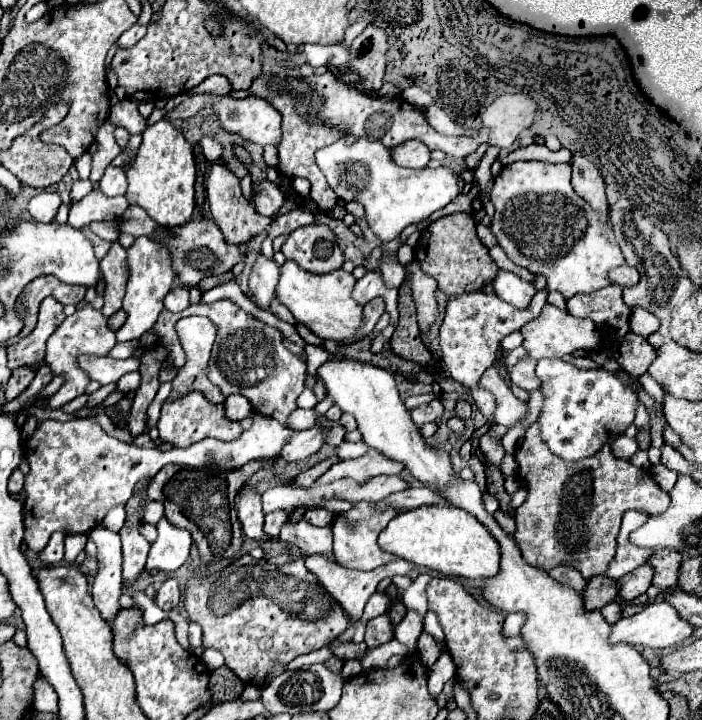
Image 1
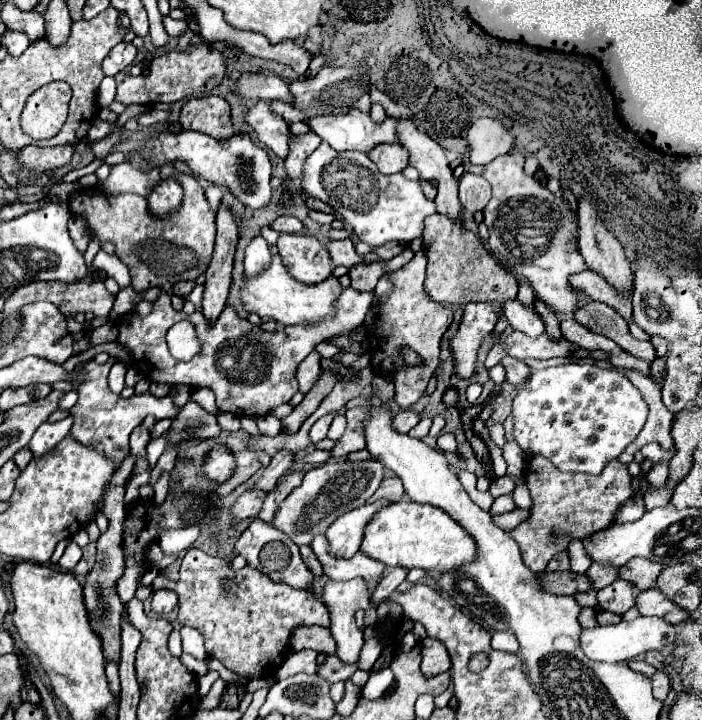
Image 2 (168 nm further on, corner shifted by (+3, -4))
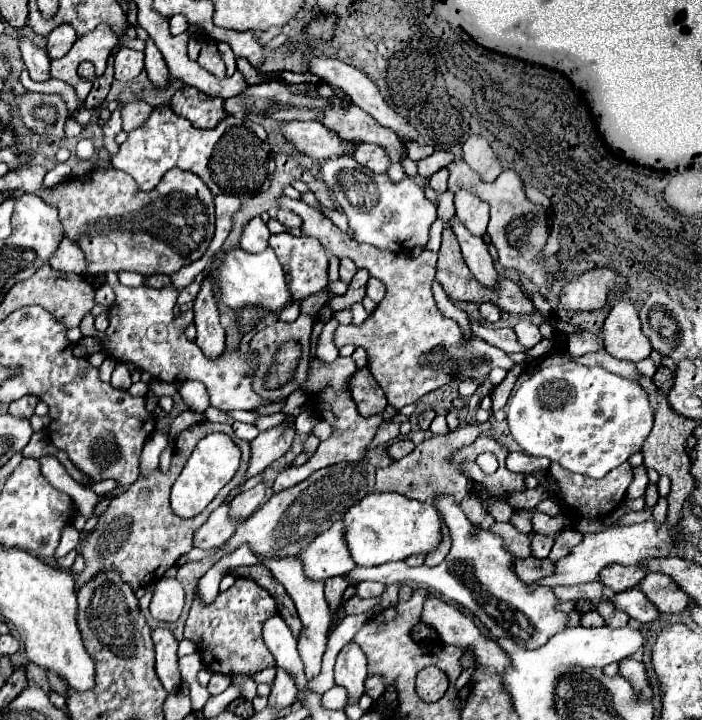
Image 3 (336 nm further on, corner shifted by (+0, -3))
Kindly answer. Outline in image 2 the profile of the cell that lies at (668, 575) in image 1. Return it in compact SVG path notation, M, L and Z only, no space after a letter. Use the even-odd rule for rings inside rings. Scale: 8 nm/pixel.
M633 558L629 564L623 564L619 568L619 578L629 580L637 590L649 590L655 588L657 576L663 570L661 564L645 560L645 558Z

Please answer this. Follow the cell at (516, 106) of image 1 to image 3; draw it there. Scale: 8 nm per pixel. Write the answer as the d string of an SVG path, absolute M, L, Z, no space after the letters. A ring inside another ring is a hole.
M470 135L462 147L462 159L480 175L484 175L486 181L496 179L502 173L502 163L498 155L492 151L490 141L482 135Z

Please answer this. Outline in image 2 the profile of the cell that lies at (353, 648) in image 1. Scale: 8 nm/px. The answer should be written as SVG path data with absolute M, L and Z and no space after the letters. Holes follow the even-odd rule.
M299 626L293 630L289 640L289 650L303 650L311 648L321 654L335 654L335 640L329 628L323 626Z

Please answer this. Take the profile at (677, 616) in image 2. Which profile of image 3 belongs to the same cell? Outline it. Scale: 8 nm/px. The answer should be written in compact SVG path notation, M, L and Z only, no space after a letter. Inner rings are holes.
M640 589L614 593L610 599L616 603L616 607L626 611L632 619L638 619L640 623L652 623L660 617L660 611L648 601L648 597Z

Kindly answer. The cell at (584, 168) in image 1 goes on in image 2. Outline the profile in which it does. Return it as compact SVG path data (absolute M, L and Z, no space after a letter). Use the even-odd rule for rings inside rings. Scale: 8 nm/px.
M581 200L579 208L577 208L577 224L579 224L579 252L585 258L585 264L597 272L599 276L605 278L607 284L611 284L617 292L621 292L623 296L629 296L633 290L633 272L629 262L625 260L625 252L621 248L621 244L613 238L613 234L601 224L599 214L595 210L595 206L589 200Z

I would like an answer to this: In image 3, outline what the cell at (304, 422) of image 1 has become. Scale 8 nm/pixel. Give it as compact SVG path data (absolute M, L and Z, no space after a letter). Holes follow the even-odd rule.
M234 423L232 425L234 427L234 433L236 433L236 437L242 437L242 439L246 439L246 441L252 441L252 439L256 439L258 437L258 427L256 425L250 425L250 423Z

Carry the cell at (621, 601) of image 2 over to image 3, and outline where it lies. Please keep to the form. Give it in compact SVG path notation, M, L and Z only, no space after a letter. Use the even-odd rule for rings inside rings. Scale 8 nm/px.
M608 597L598 603L596 611L606 619L606 625L610 625L610 627L622 627L628 623L628 615L622 609L618 609Z

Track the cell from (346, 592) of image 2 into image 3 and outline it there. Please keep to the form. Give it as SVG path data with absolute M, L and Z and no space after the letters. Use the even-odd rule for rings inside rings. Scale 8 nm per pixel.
M350 641L338 653L336 659L336 683L348 689L350 703L358 701L364 693L364 679L366 679L366 655L358 643Z

